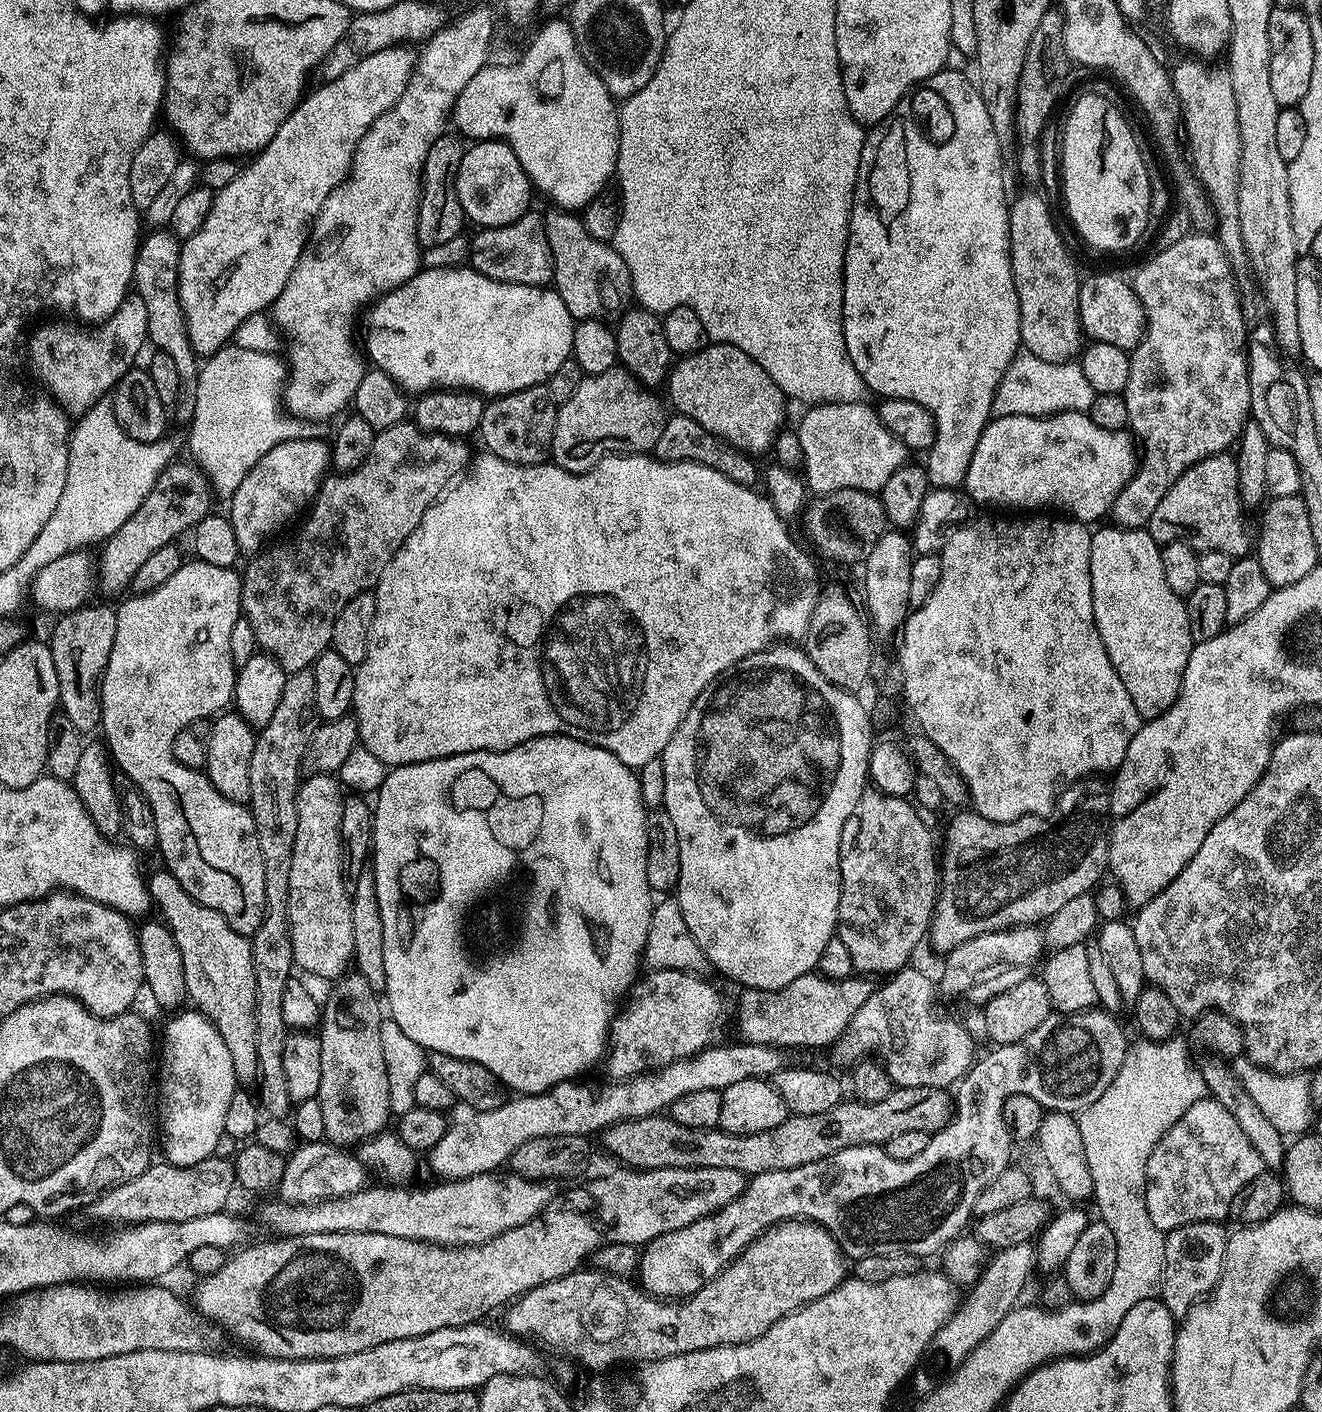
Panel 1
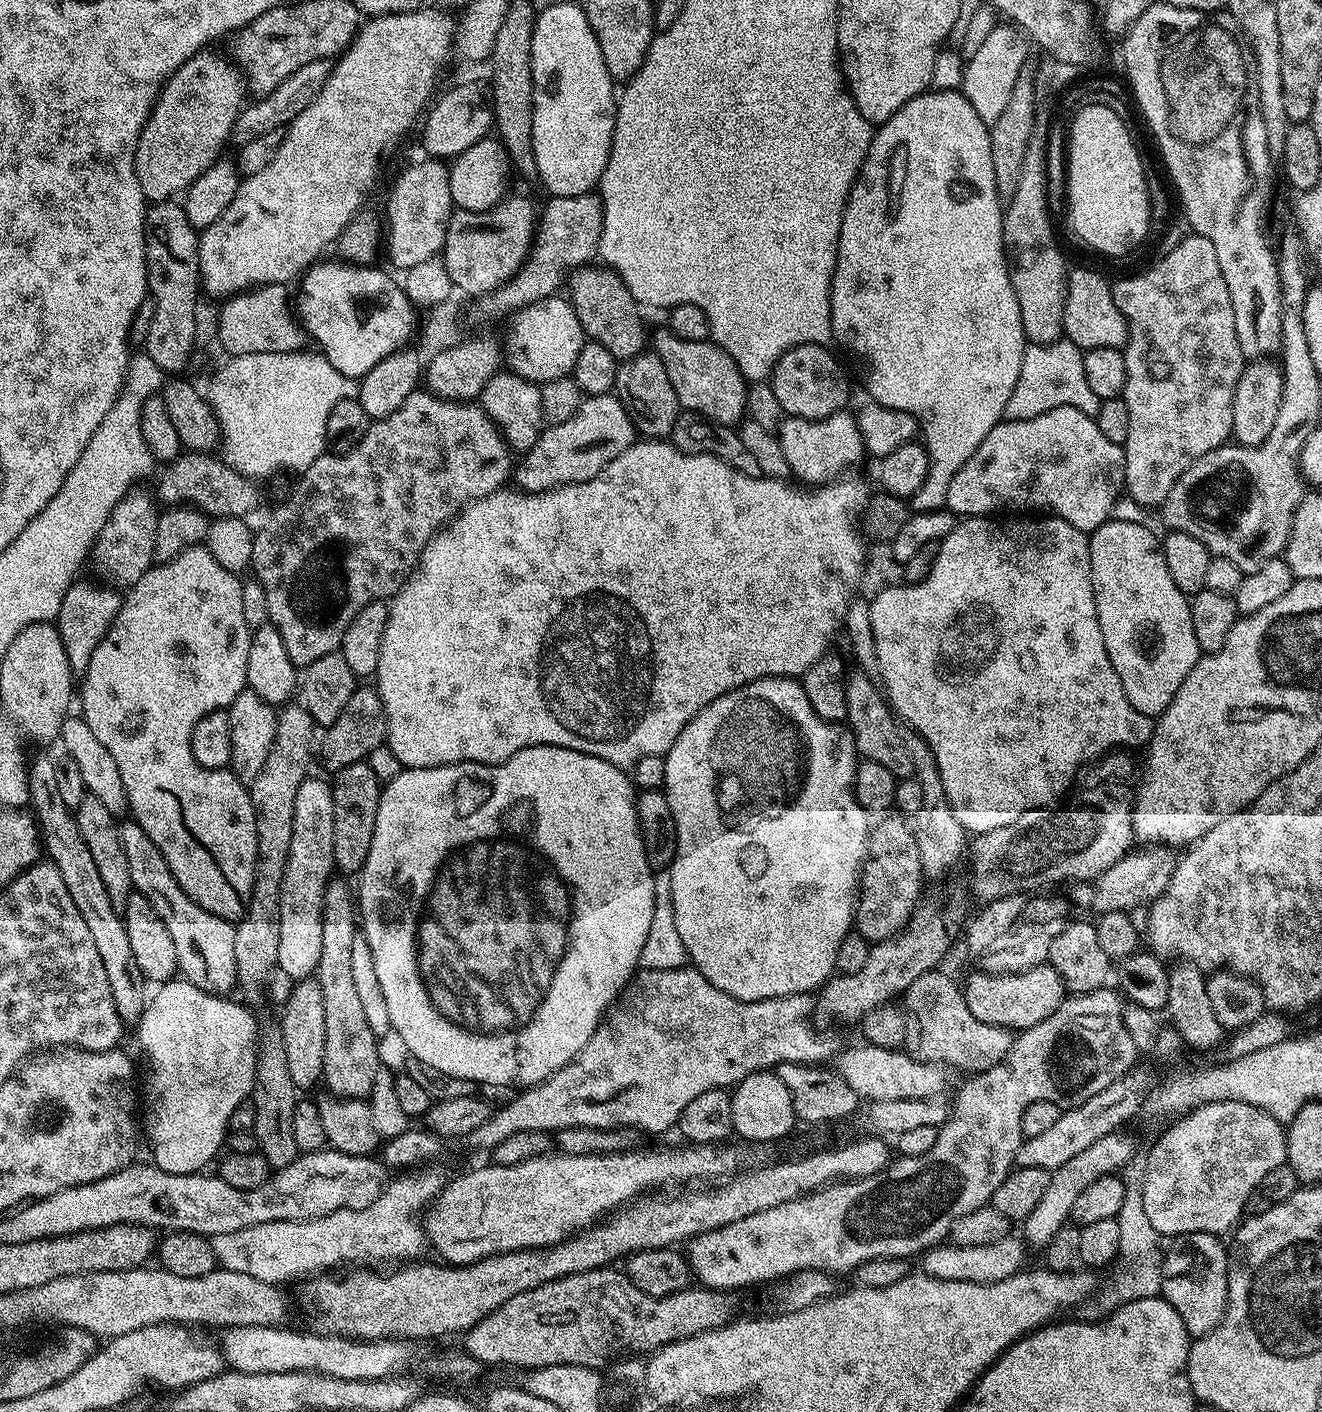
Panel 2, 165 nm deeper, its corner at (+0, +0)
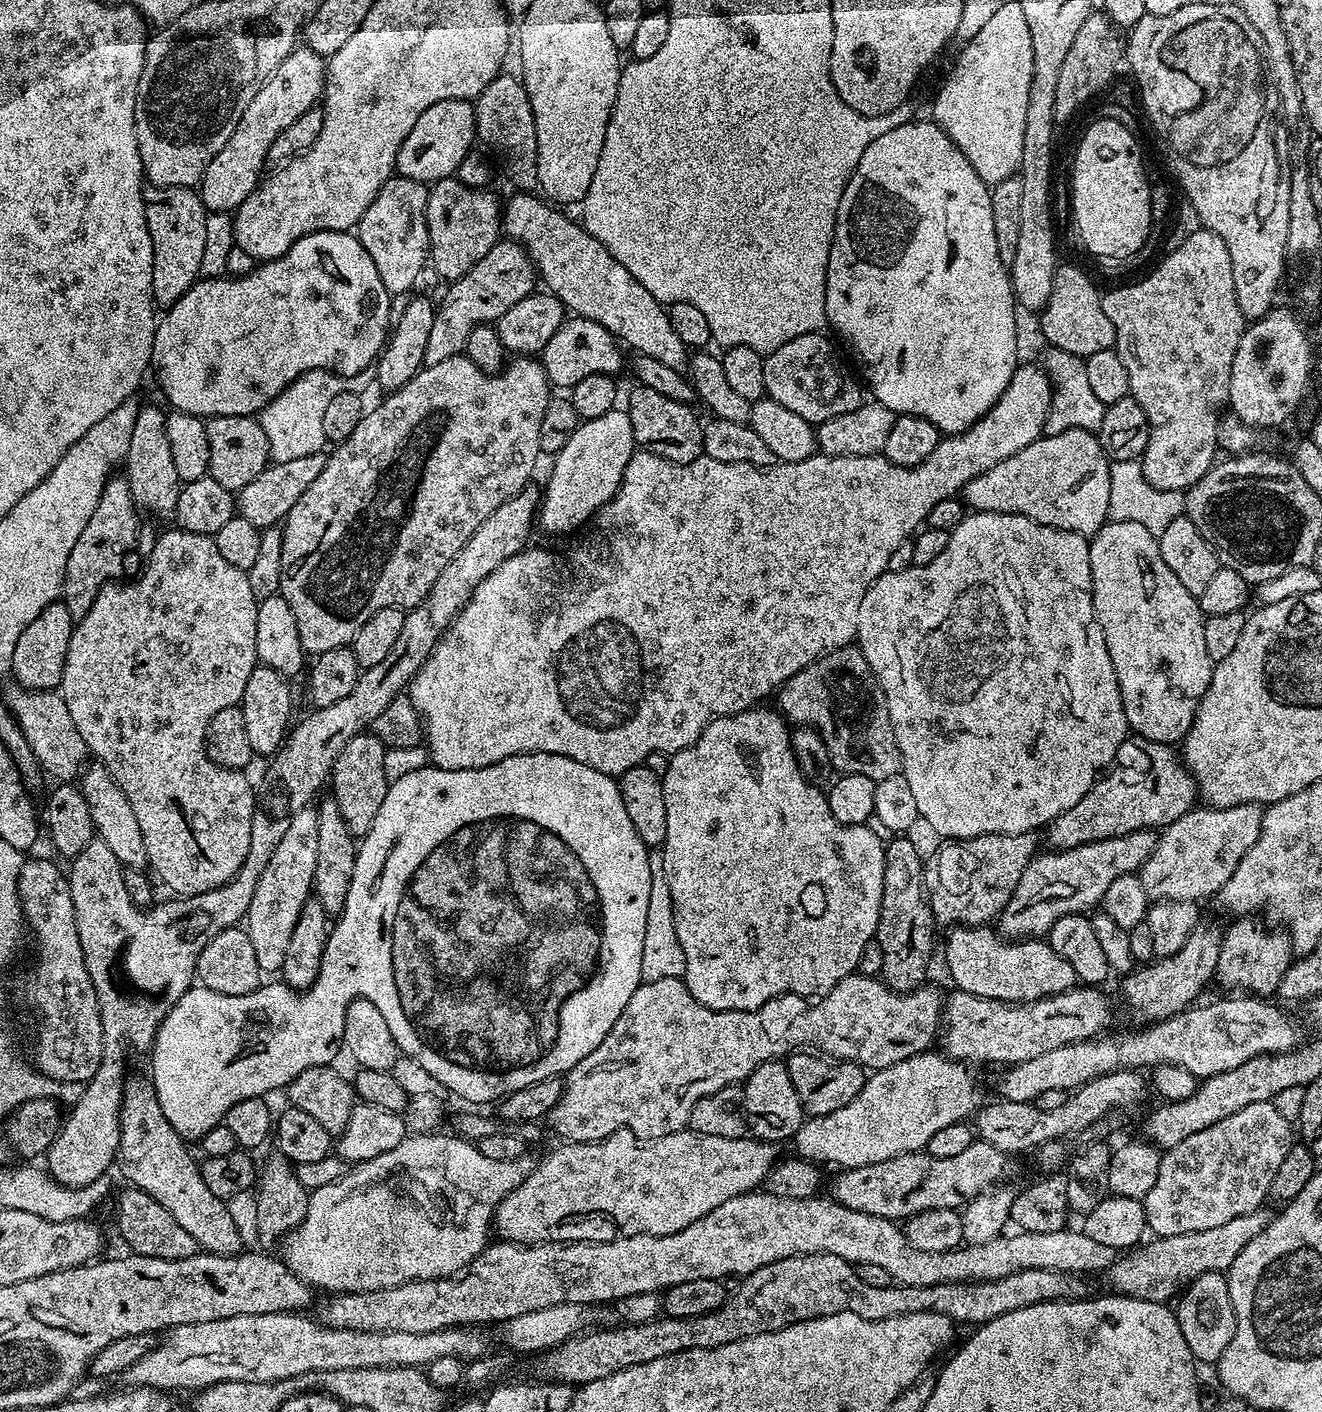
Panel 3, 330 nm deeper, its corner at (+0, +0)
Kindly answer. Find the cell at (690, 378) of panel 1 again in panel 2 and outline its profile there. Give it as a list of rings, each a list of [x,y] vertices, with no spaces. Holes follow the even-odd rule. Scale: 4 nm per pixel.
[[[660,326],[653,336],[651,333],[650,344],[656,355],[662,358],[662,366],[666,366],[670,386],[674,386],[674,394],[678,394],[681,409],[697,412],[714,424],[736,426],[745,419],[748,384],[730,354],[723,352],[711,339],[686,342],[686,338],[678,338],[678,334],[666,326]]]

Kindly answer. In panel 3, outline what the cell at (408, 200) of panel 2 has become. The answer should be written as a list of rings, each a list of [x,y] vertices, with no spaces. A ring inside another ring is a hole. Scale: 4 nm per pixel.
[[[394,174],[378,190],[374,202],[366,206],[358,225],[358,235],[366,254],[374,258],[378,278],[389,294],[411,293],[416,279],[429,263],[428,231],[426,230],[426,202],[429,185]]]

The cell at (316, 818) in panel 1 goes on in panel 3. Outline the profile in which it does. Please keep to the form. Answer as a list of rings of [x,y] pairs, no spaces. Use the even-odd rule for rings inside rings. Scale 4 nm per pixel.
[[[309,806],[298,810],[290,818],[290,826],[281,844],[274,850],[258,886],[254,886],[254,899],[246,917],[246,931],[258,957],[261,973],[279,973],[282,962],[286,962],[286,948],[290,946],[290,936],[298,923],[302,906],[313,895],[314,866],[318,866],[318,814],[316,808]]]

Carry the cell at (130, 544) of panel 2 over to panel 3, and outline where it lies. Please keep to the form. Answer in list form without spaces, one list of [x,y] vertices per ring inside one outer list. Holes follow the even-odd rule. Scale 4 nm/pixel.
[[[141,407],[130,438],[130,450],[122,465],[123,475],[130,486],[132,500],[141,513],[171,517],[176,510],[182,482],[170,454],[170,441],[166,438],[165,409]]]

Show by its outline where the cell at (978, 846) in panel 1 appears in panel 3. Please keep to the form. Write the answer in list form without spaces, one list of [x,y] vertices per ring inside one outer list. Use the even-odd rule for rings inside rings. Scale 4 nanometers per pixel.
[[[1152,744],[1149,749],[1137,764],[1113,767],[1107,774],[1101,775],[1079,802],[1051,820],[1046,826],[1047,847],[1052,850],[1073,848],[1143,828],[1163,830],[1182,818],[1182,814],[1197,807],[1196,780],[1177,749],[1167,744]]]

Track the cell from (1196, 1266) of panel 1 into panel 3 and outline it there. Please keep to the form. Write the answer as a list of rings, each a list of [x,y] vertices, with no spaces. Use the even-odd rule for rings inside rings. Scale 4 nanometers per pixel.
[[[1207,1272],[1194,1278],[1194,1282],[1190,1282],[1175,1301],[1174,1311],[1182,1330],[1182,1338],[1186,1338],[1186,1346],[1190,1346],[1192,1357],[1201,1365],[1212,1366],[1219,1362],[1222,1354],[1226,1354],[1226,1346],[1230,1346],[1236,1329],[1227,1275],[1222,1272]]]

